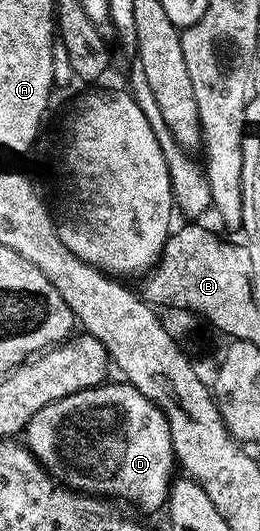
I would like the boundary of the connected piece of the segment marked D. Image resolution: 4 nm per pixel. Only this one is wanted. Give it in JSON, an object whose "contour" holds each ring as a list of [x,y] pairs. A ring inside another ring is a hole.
{"contour":[[[128,382],[96,384],[94,388],[79,390],[59,398],[27,422],[23,431],[23,443],[29,453],[38,460],[54,480],[75,492],[88,492],[91,496],[130,500],[145,512],[157,512],[166,507],[171,481],[175,473],[175,457],[171,446],[171,432],[165,415],[135,386]]]}

